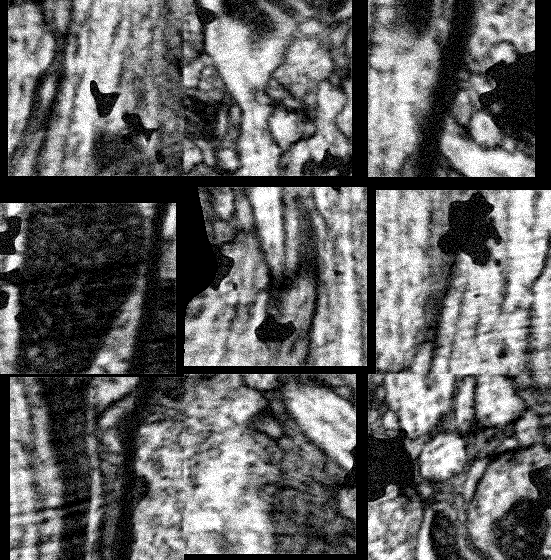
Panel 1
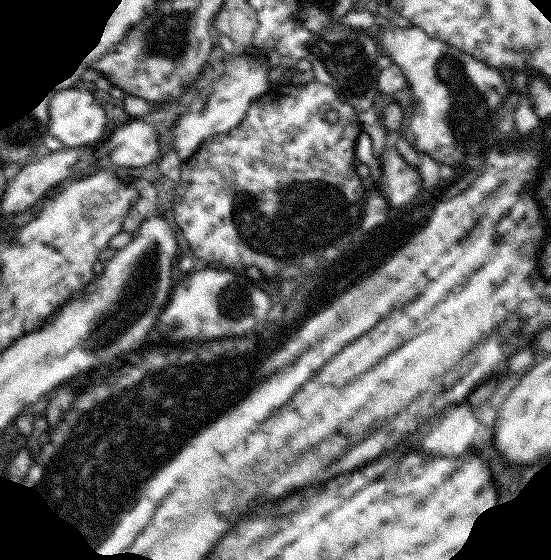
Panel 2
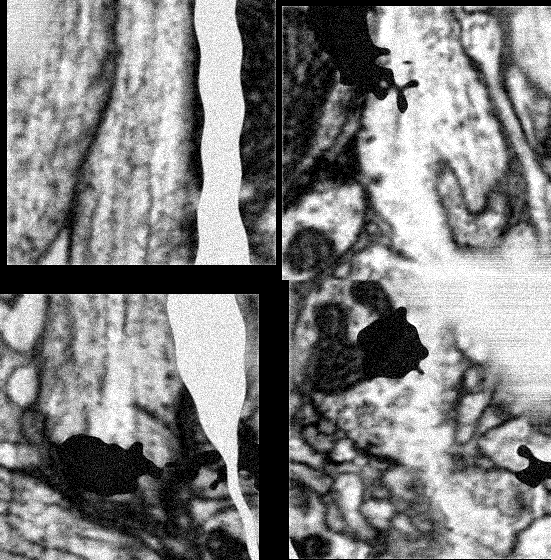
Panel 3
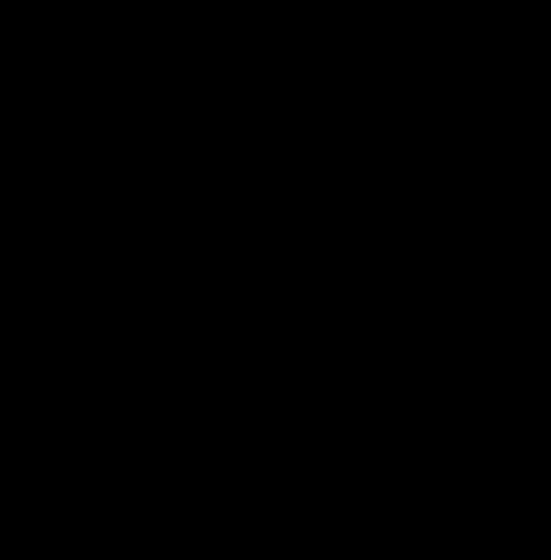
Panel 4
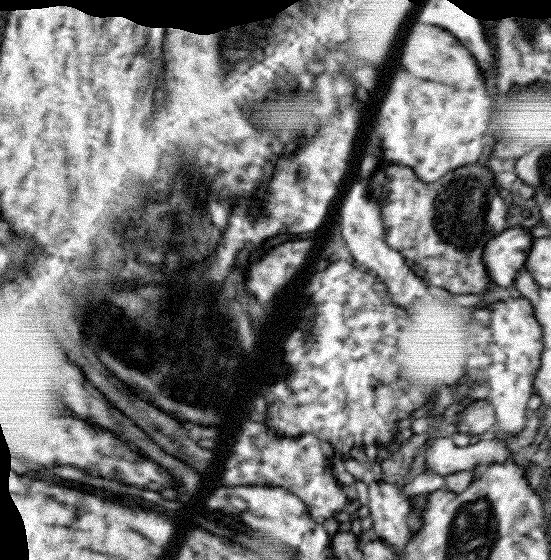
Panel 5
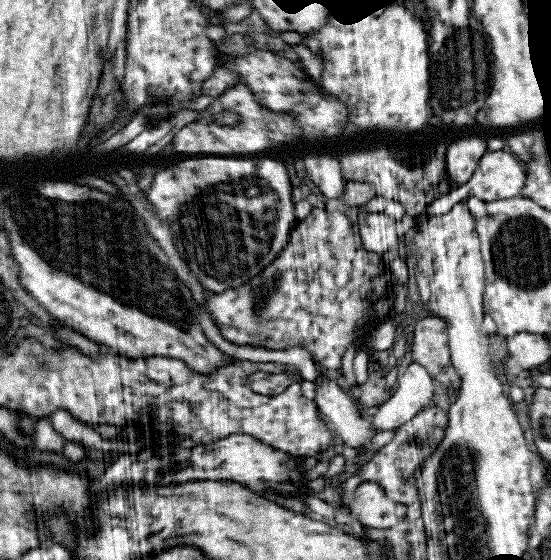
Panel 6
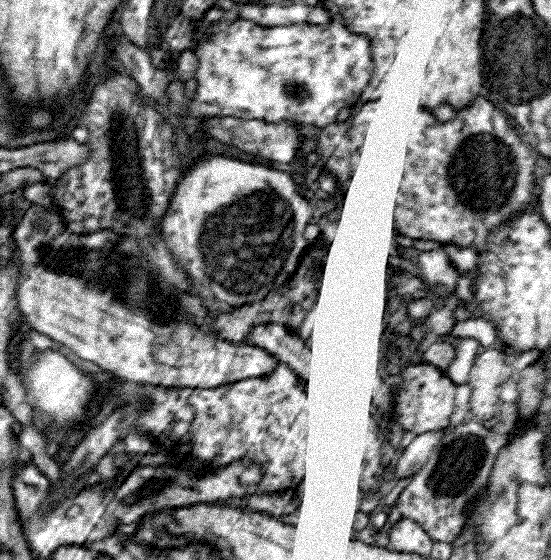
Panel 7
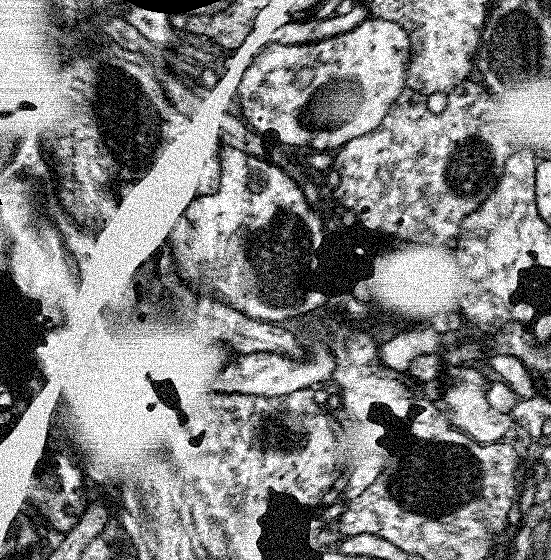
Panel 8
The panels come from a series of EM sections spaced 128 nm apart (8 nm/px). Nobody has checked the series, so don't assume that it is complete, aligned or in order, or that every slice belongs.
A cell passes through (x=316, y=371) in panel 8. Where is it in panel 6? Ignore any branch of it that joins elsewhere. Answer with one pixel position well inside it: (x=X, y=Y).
(x=87, y=257)

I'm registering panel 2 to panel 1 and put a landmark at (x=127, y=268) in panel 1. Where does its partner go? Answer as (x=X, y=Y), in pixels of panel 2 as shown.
(x=93, y=416)

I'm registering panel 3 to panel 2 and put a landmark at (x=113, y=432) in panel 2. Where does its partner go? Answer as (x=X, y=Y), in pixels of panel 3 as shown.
(x=308, y=74)

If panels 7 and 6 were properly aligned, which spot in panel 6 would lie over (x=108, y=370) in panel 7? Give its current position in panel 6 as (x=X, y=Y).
(x=88, y=340)

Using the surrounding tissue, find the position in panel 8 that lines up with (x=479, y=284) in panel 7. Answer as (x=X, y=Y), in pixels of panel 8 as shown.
(x=464, y=299)

